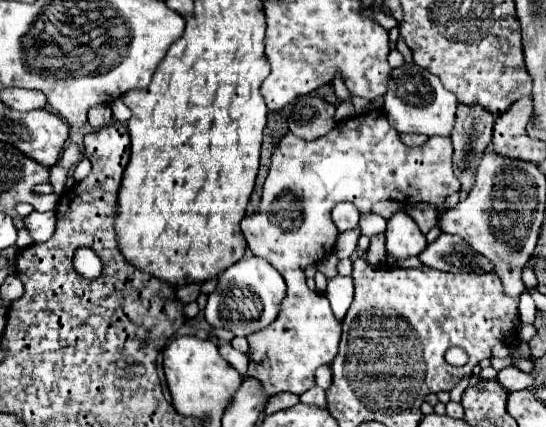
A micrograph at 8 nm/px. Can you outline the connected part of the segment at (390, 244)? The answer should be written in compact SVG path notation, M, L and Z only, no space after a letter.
M402 208L392 218L388 218L386 228L386 252L394 258L418 256L426 248L426 238L420 232L418 224Z

